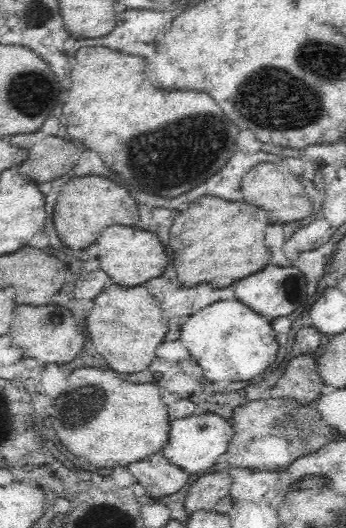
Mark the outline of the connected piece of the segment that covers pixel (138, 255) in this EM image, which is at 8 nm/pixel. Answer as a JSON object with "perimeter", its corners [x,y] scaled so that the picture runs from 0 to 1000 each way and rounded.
{"perimeter":[[[324,426],[295,438],[277,462],[289,470],[283,491],[292,509],[315,521],[324,536],[355,544],[387,544],[431,528],[462,525],[486,502],[468,458],[434,438],[382,434],[382,428]]]}

